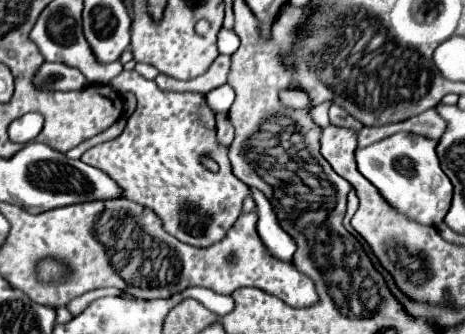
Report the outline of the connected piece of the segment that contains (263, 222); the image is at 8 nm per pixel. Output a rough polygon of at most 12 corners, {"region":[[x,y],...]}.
{"region":[[251,188],[257,234],[269,254],[289,262],[295,240],[279,226],[269,200]]}

